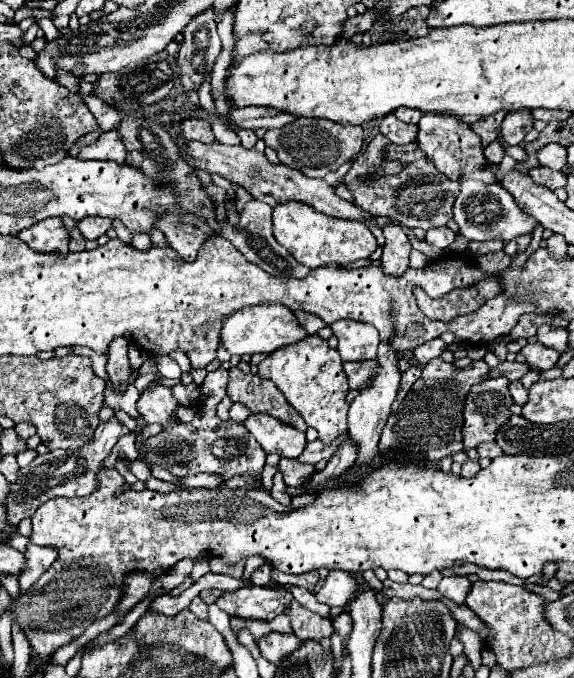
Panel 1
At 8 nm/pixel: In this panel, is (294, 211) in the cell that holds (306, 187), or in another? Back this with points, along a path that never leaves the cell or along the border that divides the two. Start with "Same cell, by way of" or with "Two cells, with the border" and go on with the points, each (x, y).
Two cells, with the border (273, 207), (277, 207), (277, 204), (284, 204), (289, 200), (298, 200), (309, 204), (317, 212), (322, 212), (329, 216), (367, 222)

